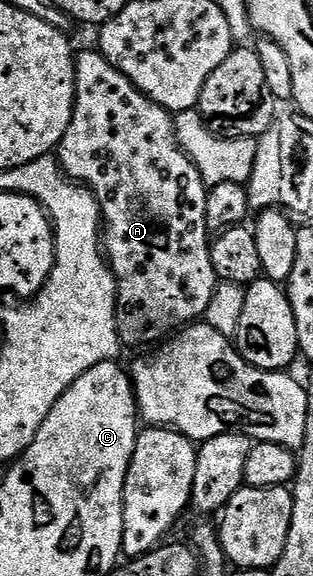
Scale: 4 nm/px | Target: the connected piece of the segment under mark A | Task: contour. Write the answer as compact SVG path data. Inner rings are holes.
M98 51L92 53L80 52L75 59L75 106L73 107L73 119L69 119L69 127L61 139L57 150L59 166L63 172L71 178L90 189L91 194L97 199L99 209L103 213L103 228L101 230L101 244L105 250L108 265L111 266L115 282L117 283L117 331L119 340L124 346L131 349L139 349L142 345L158 346L168 340L176 331L183 329L192 323L198 322L206 314L209 307L209 299L213 299L217 278L213 271L213 259L211 258L211 242L207 227L207 194L209 186L203 181L201 171L195 162L187 156L187 152L179 146L179 140L175 134L175 117L165 107L153 103L113 63L103 58Z

